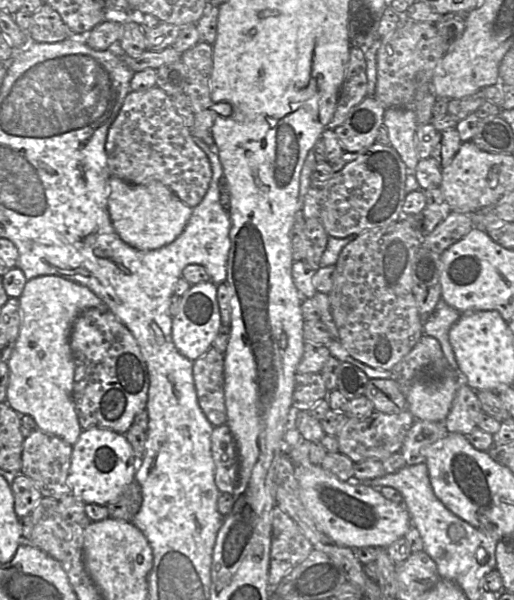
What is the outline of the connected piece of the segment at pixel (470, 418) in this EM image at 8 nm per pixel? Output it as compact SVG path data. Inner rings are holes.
M464 383L456 391L445 427L449 433L468 435L478 427L482 412L476 391Z

